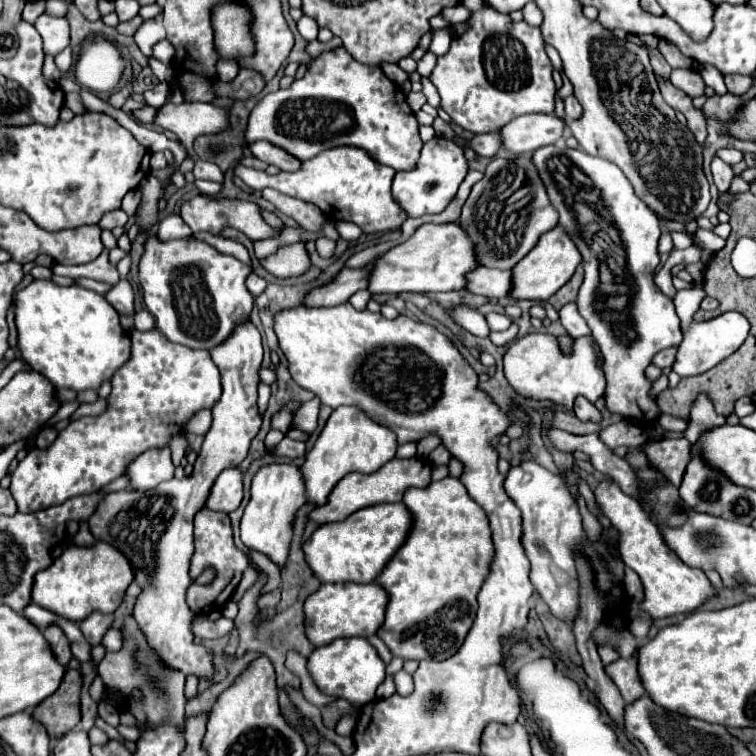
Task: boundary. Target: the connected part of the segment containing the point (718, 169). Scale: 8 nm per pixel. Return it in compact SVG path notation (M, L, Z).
M714 157L714 159L712 159L710 169L712 169L714 185L718 187L718 191L720 191L720 193L726 193L726 191L728 191L728 187L730 187L730 183L732 183L732 179L734 179L734 173L732 173L730 165L726 165L720 157Z

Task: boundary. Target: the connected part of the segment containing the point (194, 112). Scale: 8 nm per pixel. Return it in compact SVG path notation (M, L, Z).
M164 103L156 109L154 125L176 133L190 149L198 135L218 133L228 127L228 109L210 103Z

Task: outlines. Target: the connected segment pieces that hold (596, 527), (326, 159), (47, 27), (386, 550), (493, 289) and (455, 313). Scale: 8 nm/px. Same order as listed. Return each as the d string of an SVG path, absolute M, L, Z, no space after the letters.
M581 495L578 496L577 504L580 514L582 515L582 521L584 529L588 535L588 539L590 539L591 543L596 542L600 538L600 535L602 534L603 527L597 521L597 519L588 511L583 496Z
M342 145L332 147L316 157L302 163L302 169L298 173L278 173L278 175L266 175L264 171L248 169L242 163L234 167L234 175L240 177L248 187L262 191L264 187L272 187L284 195L310 201L318 205L328 219L346 219L356 223L364 233L378 233L396 229L404 223L408 217L394 201L390 193L394 169L378 165L364 149Z
M40 15L34 27L42 35L46 55L58 55L62 49L68 47L70 33L68 33L68 21L64 17L58 19L50 15Z
M380 503L364 507L344 521L320 525L304 543L306 563L320 583L372 583L396 549L406 541L412 515L404 503Z
M478 267L466 273L466 291L484 297L504 299L510 291L510 283L510 271Z
M456 307L456 309L452 309L452 317L454 317L456 323L460 323L472 335L488 337L488 333L490 333L484 315L480 315L478 311L474 311L470 307Z

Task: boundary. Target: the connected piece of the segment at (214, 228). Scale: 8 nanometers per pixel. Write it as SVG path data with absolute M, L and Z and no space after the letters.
M196 195L188 201L184 201L184 205L180 207L180 217L186 221L186 225L192 229L192 233L200 233L200 231L208 231L214 235L220 235L224 227L234 227L238 231L242 231L250 241L260 241L260 239L270 239L270 237L278 237L282 231L270 227L264 217L262 217L262 209L252 203L252 201L242 201L242 199L214 199L208 195Z

